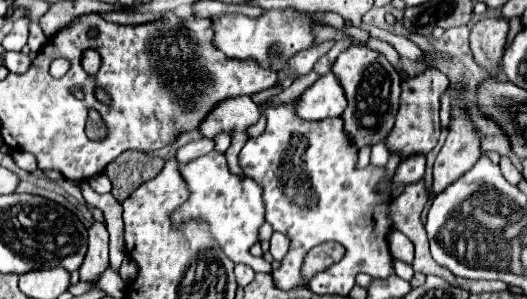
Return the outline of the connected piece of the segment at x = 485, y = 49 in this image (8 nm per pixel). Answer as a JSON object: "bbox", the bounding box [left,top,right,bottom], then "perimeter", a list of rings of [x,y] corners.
{"bbox":[470,18,508,76],"perimeter":[[[484,18],[474,24],[470,34],[470,48],[478,66],[490,76],[500,76],[500,60],[504,56],[508,34],[506,18]]]}

